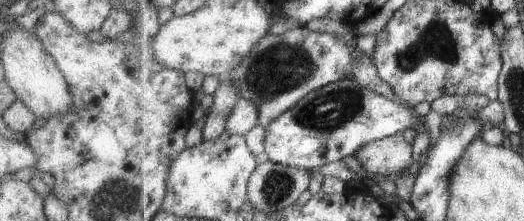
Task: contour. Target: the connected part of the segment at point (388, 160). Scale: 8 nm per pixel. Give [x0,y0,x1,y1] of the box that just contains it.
[353,134,414,176]

